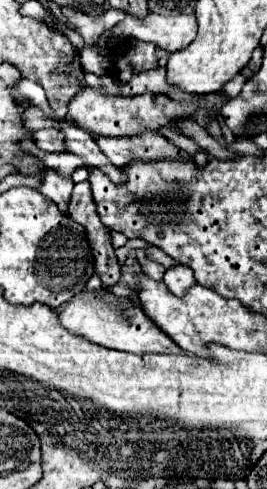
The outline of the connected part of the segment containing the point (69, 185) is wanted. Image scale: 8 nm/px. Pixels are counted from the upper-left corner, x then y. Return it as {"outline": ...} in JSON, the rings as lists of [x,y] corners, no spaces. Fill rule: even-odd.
{"outline":[[[48,168],[44,172],[44,180],[42,180],[42,188],[40,192],[44,196],[48,196],[48,200],[56,202],[58,208],[66,214],[66,208],[68,208],[68,200],[70,200],[70,194],[72,194],[72,188],[74,188],[74,182],[70,176],[60,176],[56,170]]]}

